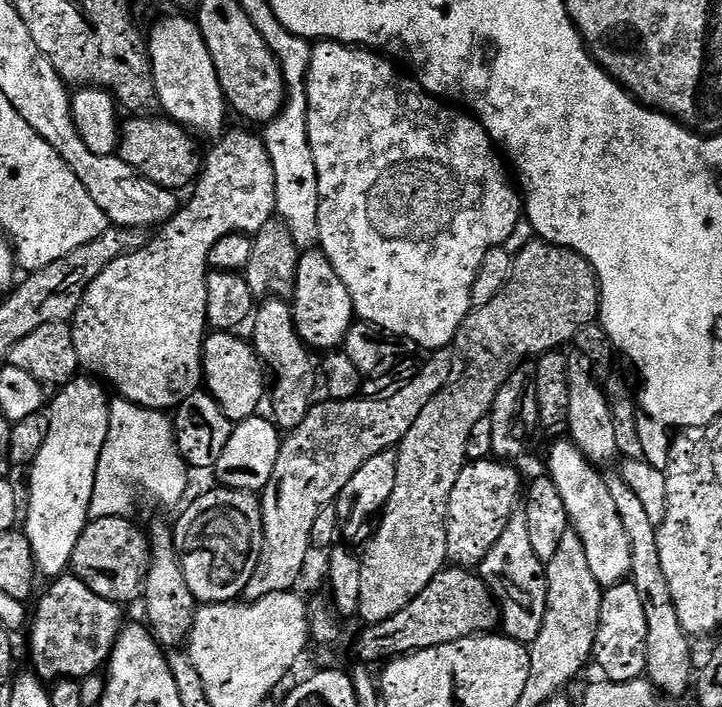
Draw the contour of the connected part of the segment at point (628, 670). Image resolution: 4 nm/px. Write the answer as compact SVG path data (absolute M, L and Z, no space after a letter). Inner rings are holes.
M621 582L603 589L604 597L598 618L598 638L594 642L594 664L614 682L639 680L648 671L646 666L646 609L636 587Z

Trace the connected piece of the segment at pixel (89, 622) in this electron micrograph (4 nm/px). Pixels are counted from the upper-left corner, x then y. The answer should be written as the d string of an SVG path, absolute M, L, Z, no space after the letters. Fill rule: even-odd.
M65 574L53 579L49 584L52 585L45 590L44 597L42 592L39 597L40 605L37 606L36 612L34 608L30 616L32 633L28 636L28 648L32 651L31 671L45 682L59 682L65 678L73 682L83 682L88 677L97 675L112 657L120 630L126 624L125 609L114 601L107 601L106 598L94 594L85 581L73 574Z

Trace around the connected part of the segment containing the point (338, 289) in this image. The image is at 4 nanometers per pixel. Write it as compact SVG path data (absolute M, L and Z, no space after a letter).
M305 251L298 262L296 289L290 297L292 317L298 334L304 339L309 349L336 350L343 345L346 334L354 323L352 299L350 290L346 290L342 278L338 278L334 266L324 257L323 251L315 251Z

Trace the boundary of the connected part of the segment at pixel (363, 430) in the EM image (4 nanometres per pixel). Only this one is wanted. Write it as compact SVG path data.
M436 350L429 356L432 357L421 366L420 373L405 388L398 389L393 396L384 396L381 400L357 398L355 400L328 400L323 402L324 404L313 403L300 425L283 437L278 462L274 466L274 474L262 493L260 513L264 522L264 551L260 553L258 566L244 591L245 601L261 600L266 598L266 594L290 592L297 587L295 584L299 582L300 575L304 572L308 552L313 551L312 531L314 522L322 514L322 510L335 505L340 492L350 482L350 478L354 478L354 474L358 474L360 467L370 462L374 454L395 449L406 434L406 430L414 426L414 418L422 414L426 402L430 402L430 398L434 398L434 394L442 391L449 380L453 379L454 356L451 351Z

